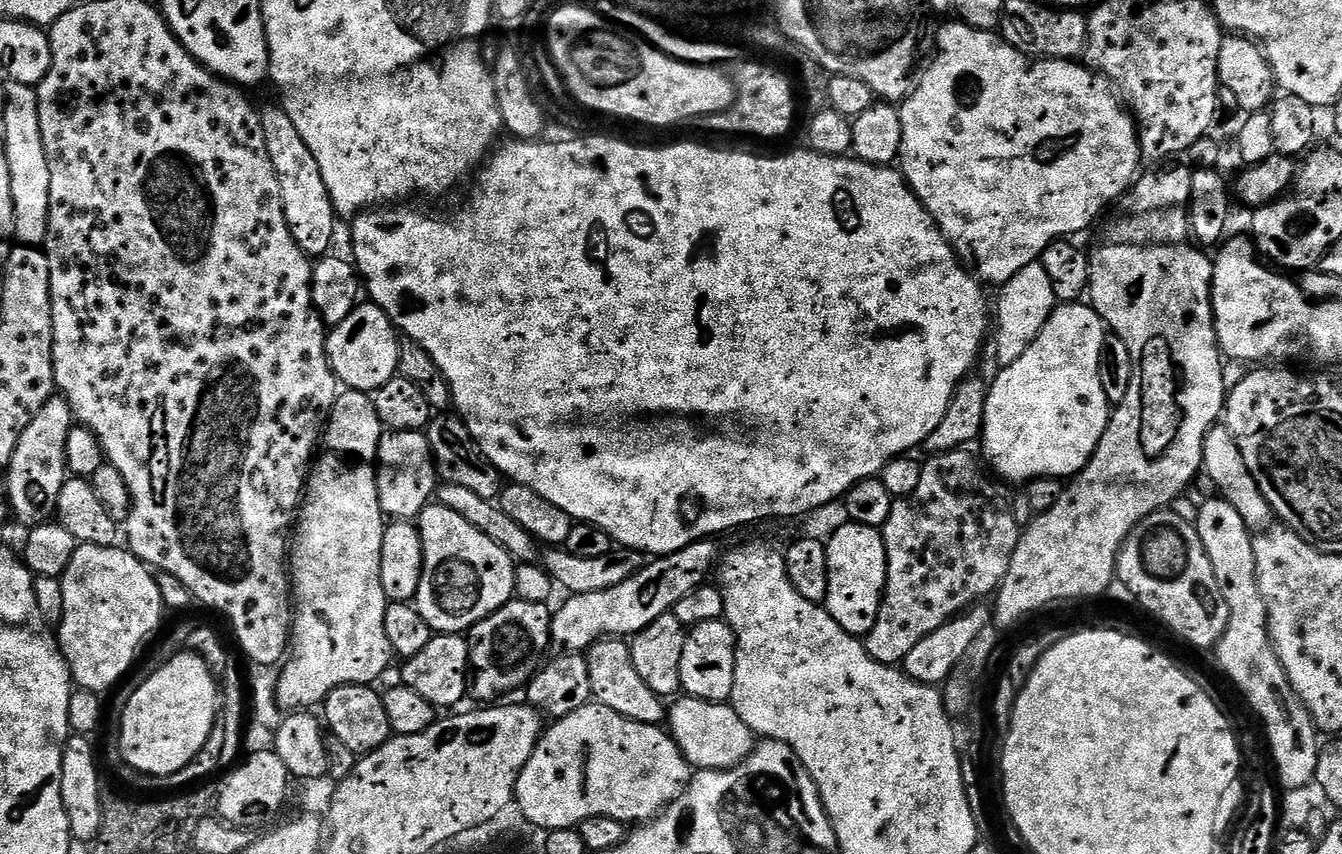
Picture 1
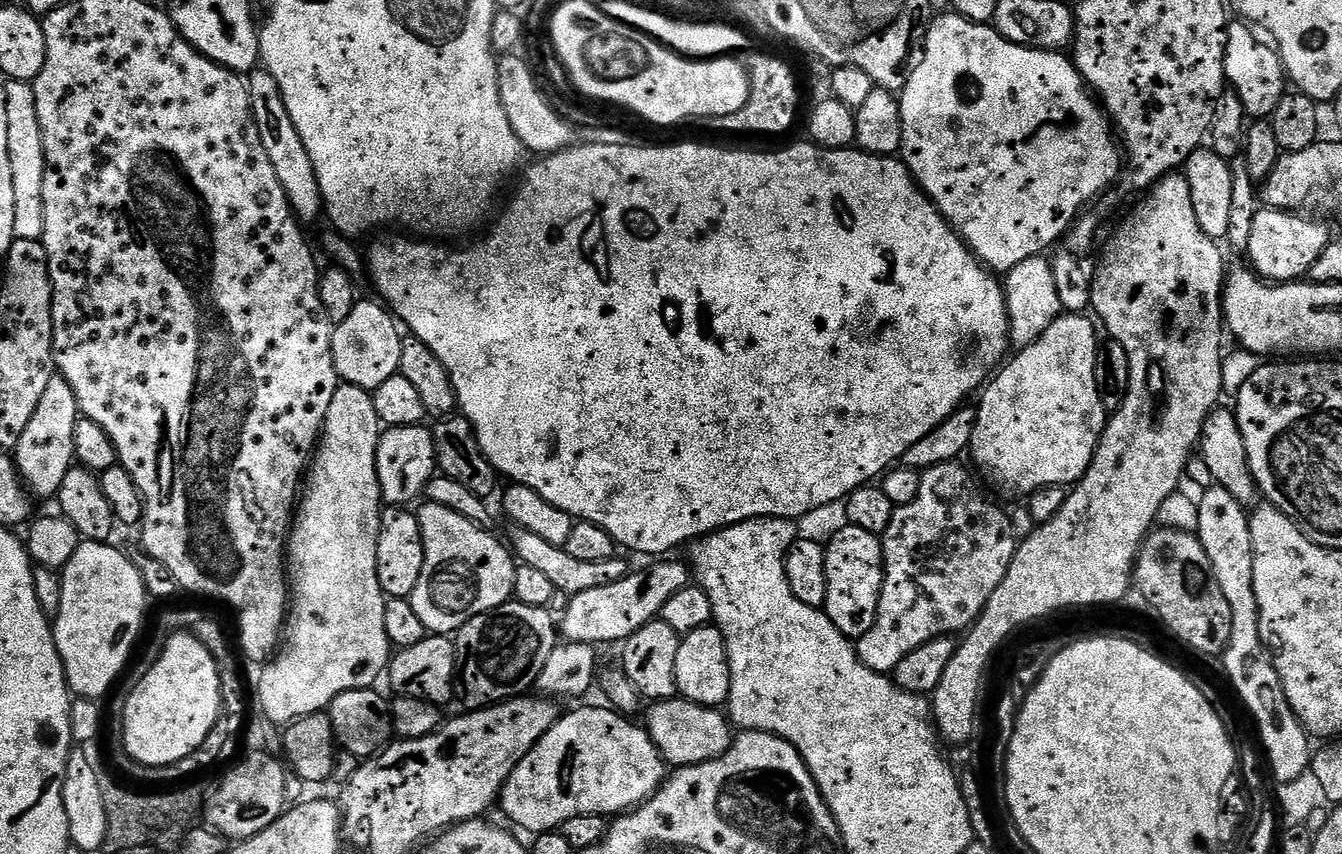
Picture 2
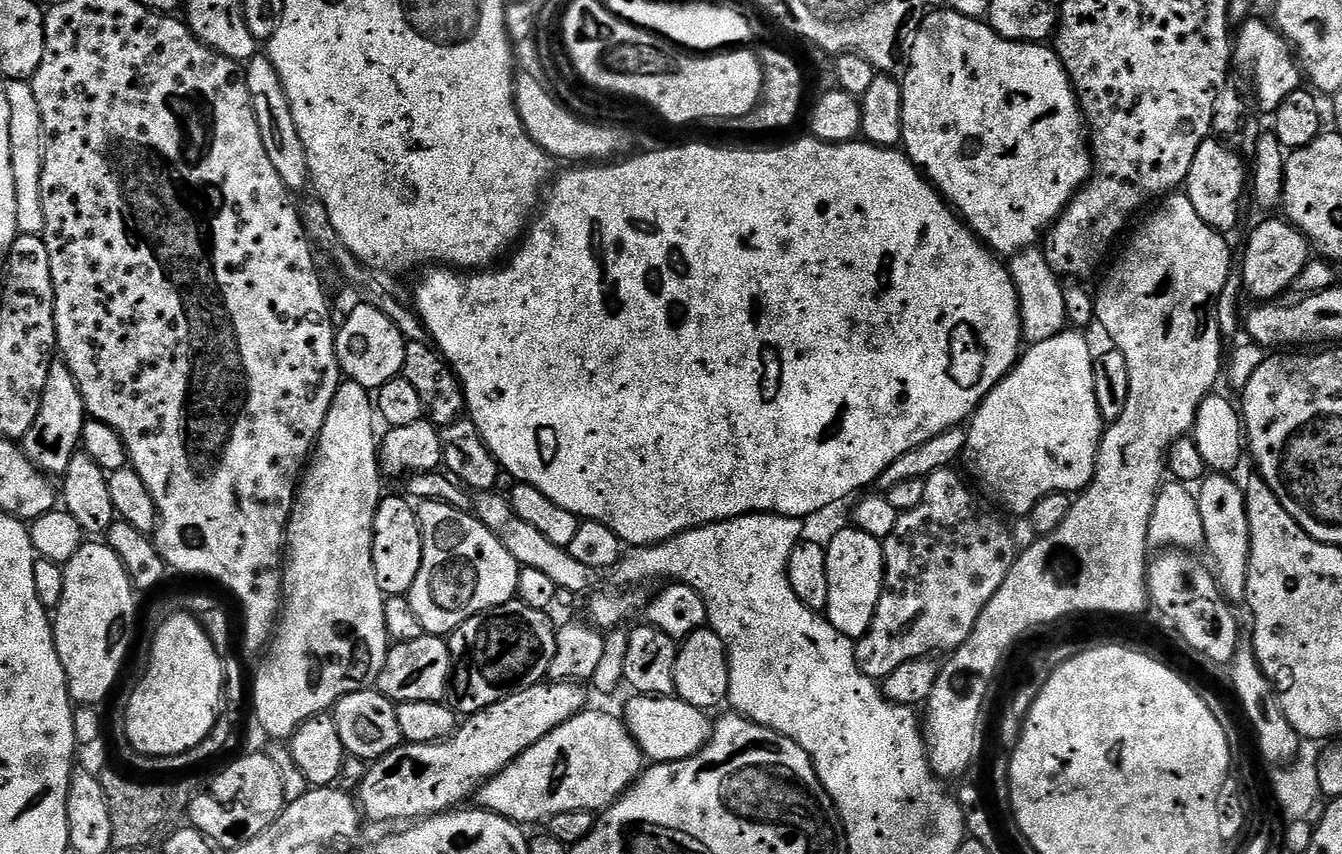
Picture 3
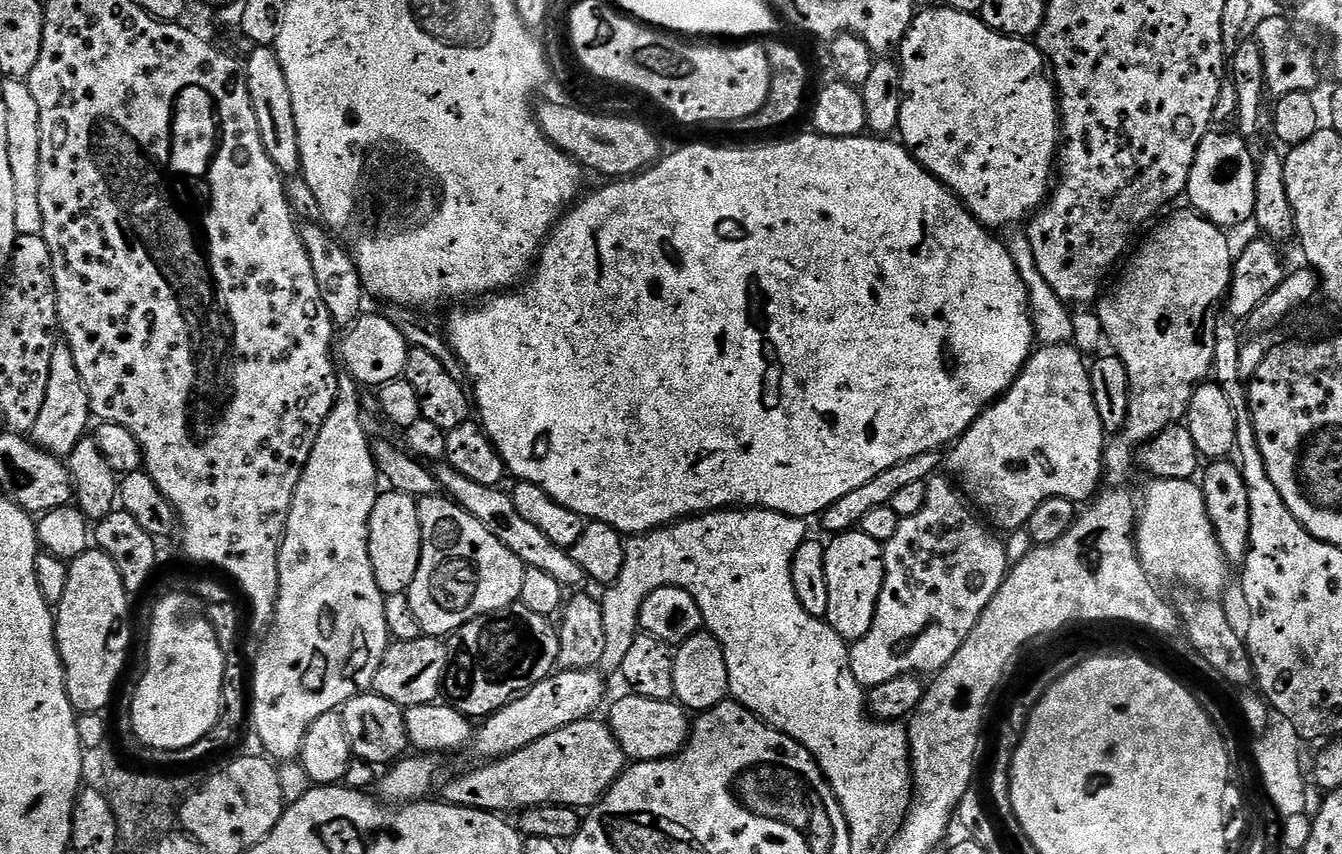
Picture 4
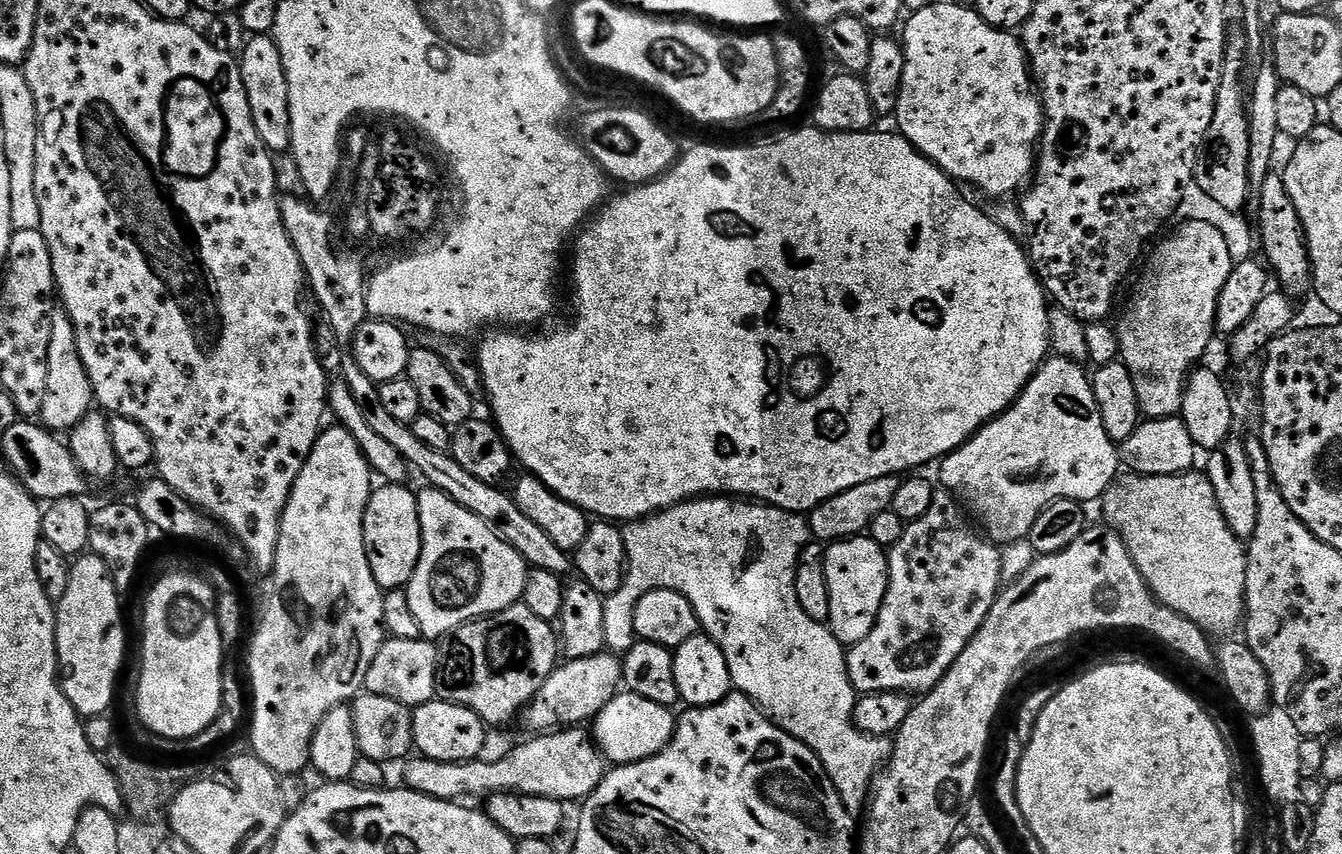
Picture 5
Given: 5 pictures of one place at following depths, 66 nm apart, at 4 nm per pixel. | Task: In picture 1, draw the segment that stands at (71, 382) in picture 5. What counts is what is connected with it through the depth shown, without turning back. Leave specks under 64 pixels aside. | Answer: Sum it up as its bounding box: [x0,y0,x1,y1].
[6,394,74,526]

